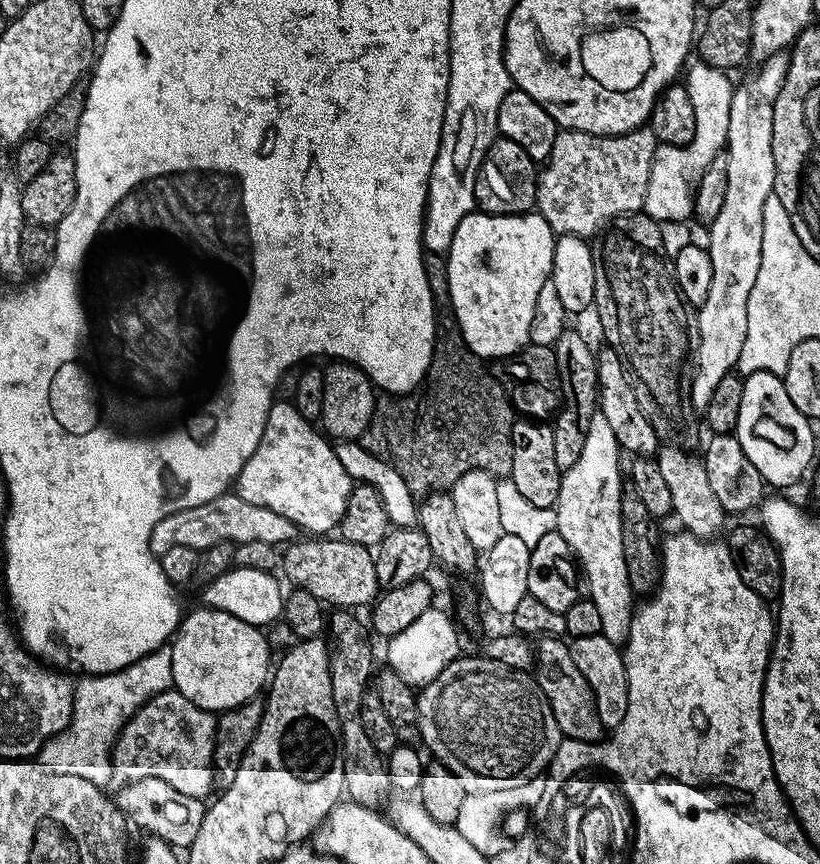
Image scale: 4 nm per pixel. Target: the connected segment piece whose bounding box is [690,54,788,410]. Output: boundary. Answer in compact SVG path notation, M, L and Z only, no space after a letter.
M770 56L759 67L760 72L735 85L730 102L726 199L722 202L722 210L718 210L718 218L714 218L707 229L706 247L714 266L714 278L706 302L698 309L697 316L700 317L694 320L694 332L700 335L700 345L696 348L696 373L692 376L690 404L696 410L707 406L714 395L714 386L718 386L718 382L722 382L722 378L740 363L742 342L746 342L746 302L750 290L754 290L758 266L762 266L762 214L766 198L773 195L774 186L774 102L786 78L788 56Z

